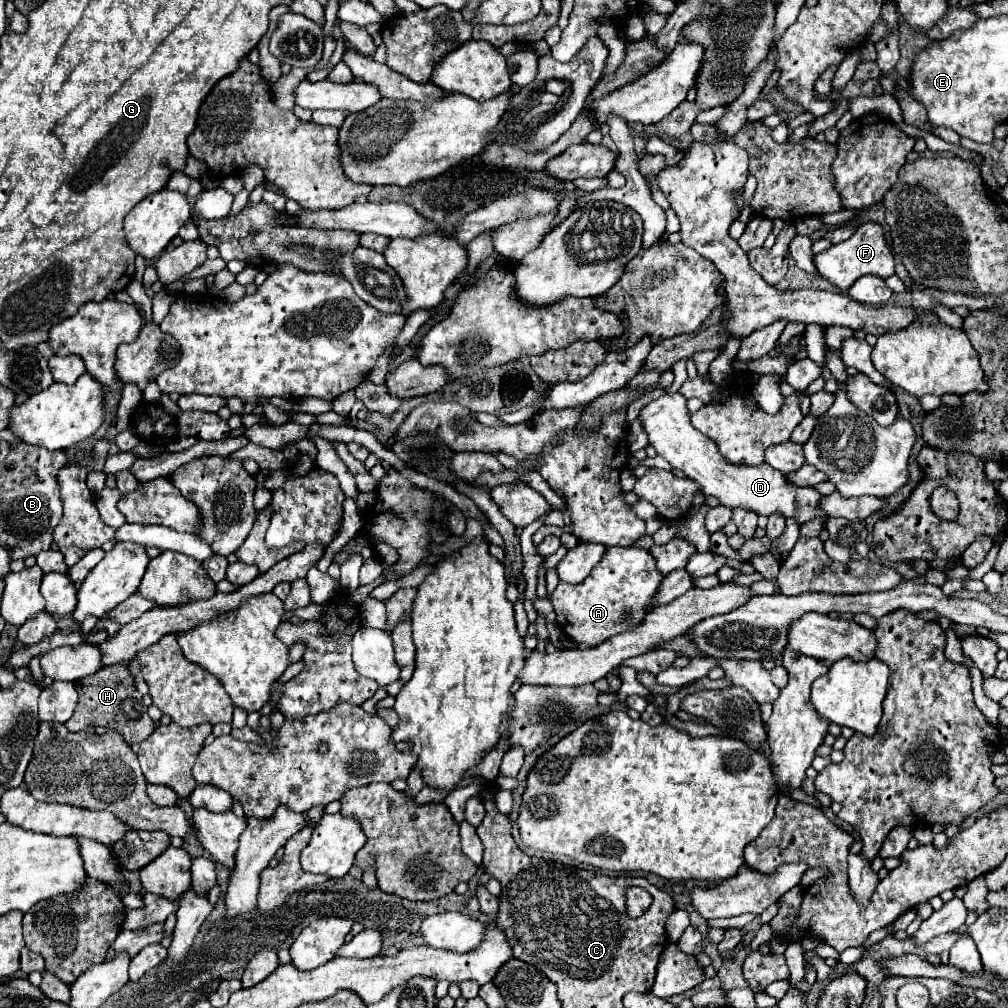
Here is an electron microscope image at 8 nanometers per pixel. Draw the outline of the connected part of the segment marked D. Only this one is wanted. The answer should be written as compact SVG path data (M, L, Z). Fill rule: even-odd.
M675 392L673 396L663 394L661 398L653 400L641 410L639 418L649 434L649 444L657 450L657 454L663 456L673 468L685 472L685 476L695 480L705 496L719 498L723 506L753 510L759 516L781 514L783 518L793 518L799 526L815 518L823 522L827 520L827 514L819 508L823 496L815 488L797 488L795 484L789 484L787 476L773 470L769 464L727 464L725 458L721 458L717 444L709 436L693 428L687 410L687 398L681 398L679 392Z

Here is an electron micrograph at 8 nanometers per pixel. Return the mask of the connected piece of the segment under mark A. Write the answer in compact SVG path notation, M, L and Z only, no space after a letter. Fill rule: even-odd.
M607 548L601 562L581 584L559 582L551 594L557 612L557 624L563 634L577 644L601 644L607 638L639 626L651 610L653 598L661 586L663 574L655 566L655 558L645 548Z

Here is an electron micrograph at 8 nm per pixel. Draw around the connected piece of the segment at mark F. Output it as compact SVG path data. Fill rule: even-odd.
M873 220L863 222L849 240L833 244L829 250L817 254L815 266L817 266L817 274L821 274L823 278L833 282L841 292L847 292L849 286L865 274L873 274L879 278L889 278L895 274L895 258L885 240L885 232L883 232L881 224L877 224Z

